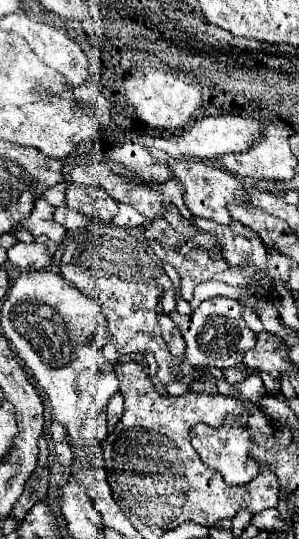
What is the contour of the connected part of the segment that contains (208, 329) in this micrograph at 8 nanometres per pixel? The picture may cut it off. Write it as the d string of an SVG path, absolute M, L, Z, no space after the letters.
M222 296L204 300L196 312L178 314L172 312L170 318L180 328L182 338L186 340L186 360L192 366L208 366L208 368L230 368L242 362L244 352L254 348L256 334L246 326L242 318L242 306L236 300L228 300Z

